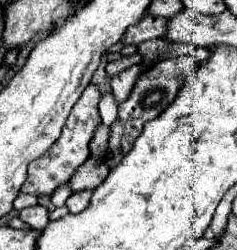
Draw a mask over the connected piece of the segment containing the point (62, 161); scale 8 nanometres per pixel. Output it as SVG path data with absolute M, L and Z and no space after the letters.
M90 83L84 93L80 95L80 99L76 101L76 105L72 107L68 119L66 119L66 125L62 129L62 135L60 139L36 161L30 163L28 167L28 179L26 183L22 185L22 193L30 193L30 195L36 195L36 197L44 197L44 195L52 195L60 185L64 185L80 165L86 163L86 159L90 157L90 139L96 131L96 127L100 125L100 113L98 113L98 103L102 99L102 93L100 93L100 87Z

